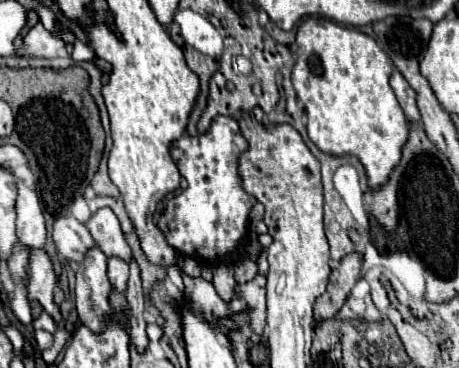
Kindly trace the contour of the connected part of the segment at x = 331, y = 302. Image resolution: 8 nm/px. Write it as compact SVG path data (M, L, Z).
M356 251L348 253L340 261L340 265L336 269L332 269L326 293L320 299L316 299L316 303L314 303L316 321L330 319L340 311L340 307L348 299L352 287L358 283L360 271L362 271L362 257Z

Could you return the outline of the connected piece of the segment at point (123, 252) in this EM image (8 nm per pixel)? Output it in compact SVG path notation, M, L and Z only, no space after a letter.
M110 207L98 209L84 225L90 229L90 235L106 255L120 255L122 259L130 261L130 245L126 243L124 233L120 229L120 221Z

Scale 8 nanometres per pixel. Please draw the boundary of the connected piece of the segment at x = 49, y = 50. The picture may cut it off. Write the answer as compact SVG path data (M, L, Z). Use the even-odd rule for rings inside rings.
M42 23L34 25L28 35L24 37L24 53L28 57L58 57L58 51L66 47L66 43L62 39L56 39L50 35L50 31L46 31L42 27Z

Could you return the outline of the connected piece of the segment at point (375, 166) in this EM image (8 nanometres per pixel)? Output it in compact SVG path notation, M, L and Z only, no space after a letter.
M306 17L298 27L296 45L298 51L296 65L292 69L292 83L298 99L304 103L306 109L308 137L326 153L356 155L368 173L370 187L386 183L388 171L392 171L392 167L398 163L402 145L408 137L404 111L398 105L396 95L388 83L392 73L392 61L370 35L324 17Z

